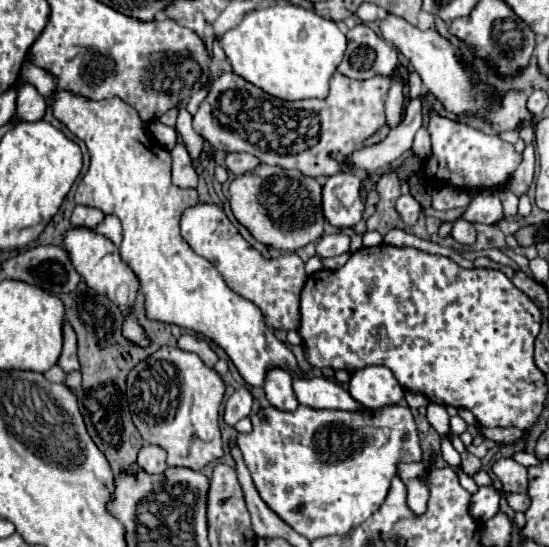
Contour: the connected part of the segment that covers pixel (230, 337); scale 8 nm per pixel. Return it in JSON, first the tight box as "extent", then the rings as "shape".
{"extent":[51,90,299,386],"shape":[[[69,90],[53,92],[51,110],[61,124],[65,124],[79,140],[87,144],[91,164],[87,174],[77,186],[75,202],[83,206],[99,208],[105,216],[117,216],[121,220],[123,226],[121,258],[131,266],[131,270],[137,274],[141,282],[141,290],[147,302],[147,316],[153,320],[183,326],[187,330],[211,338],[217,346],[221,346],[229,354],[243,380],[251,386],[263,384],[265,370],[269,366],[281,366],[299,372],[293,352],[273,336],[273,332],[267,328],[263,320],[261,310],[253,302],[229,290],[223,278],[219,276],[217,268],[203,256],[195,254],[193,248],[183,240],[179,232],[179,218],[185,208],[197,204],[197,192],[193,188],[179,188],[171,182],[171,156],[161,144],[155,144],[153,138],[147,134],[145,122],[139,118],[137,110],[119,98],[95,102]]]}

